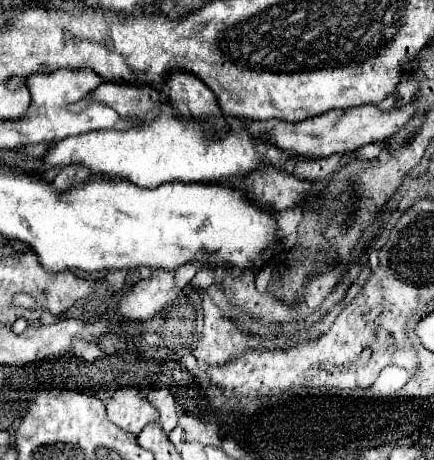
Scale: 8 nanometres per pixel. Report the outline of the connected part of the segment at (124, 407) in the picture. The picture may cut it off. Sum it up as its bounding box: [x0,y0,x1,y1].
[107,389,157,435]

